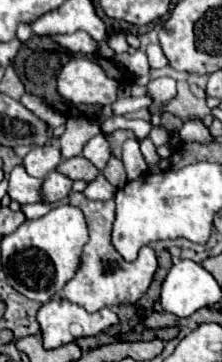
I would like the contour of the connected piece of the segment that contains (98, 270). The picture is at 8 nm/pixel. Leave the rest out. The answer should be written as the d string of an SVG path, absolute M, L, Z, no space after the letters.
M79 192L69 194L69 204L79 208L85 214L87 228L91 240L83 246L81 266L73 280L69 280L63 288L63 298L69 302L75 302L77 306L83 306L87 312L99 312L101 308L117 308L117 306L129 306L135 304L151 286L153 274L157 270L157 256L153 248L145 246L141 248L135 262L125 262L121 256L117 256L115 248L111 246L111 226L115 220L115 202L93 202L87 200Z

